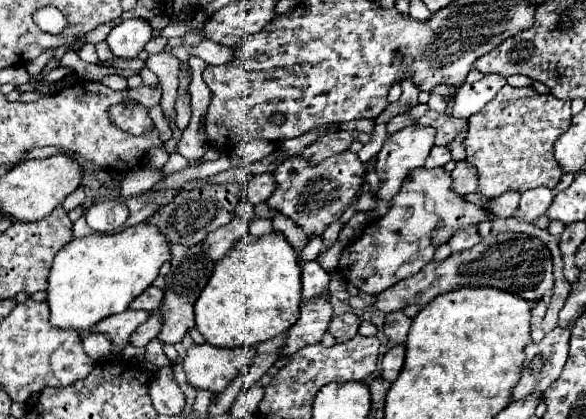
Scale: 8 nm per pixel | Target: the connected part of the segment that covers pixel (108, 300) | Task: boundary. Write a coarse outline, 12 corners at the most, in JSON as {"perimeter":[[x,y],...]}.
{"perimeter":[[142,222],[68,242],[48,276],[50,324],[87,332],[148,288],[170,246]]}

